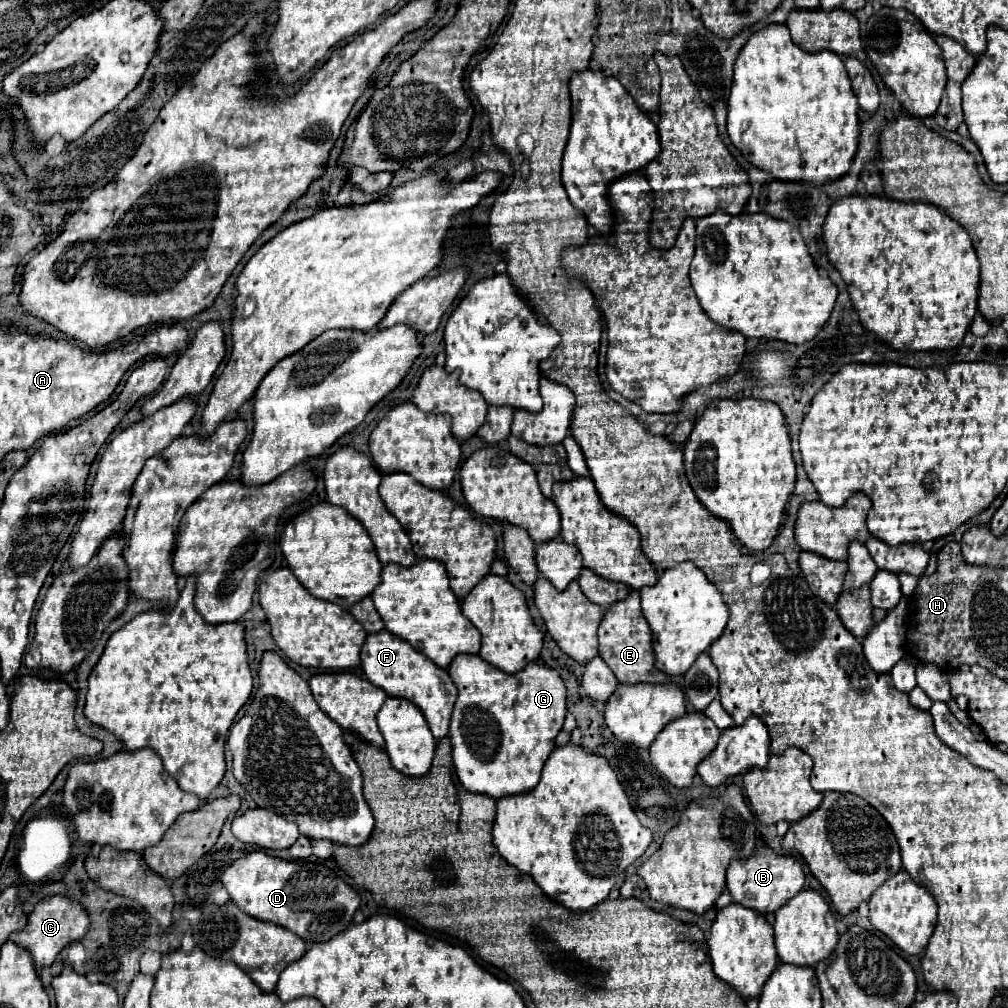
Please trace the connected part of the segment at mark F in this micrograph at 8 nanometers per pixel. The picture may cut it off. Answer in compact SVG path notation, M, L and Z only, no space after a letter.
M387 630L367 636L367 640L361 648L361 668L367 676L367 680L371 684L383 688L387 692L387 696L407 698L417 708L421 708L435 738L447 736L449 714L453 710L453 702L457 700L457 688L453 686L445 668L439 668L425 654L417 652L409 642L405 642L403 638L387 632Z

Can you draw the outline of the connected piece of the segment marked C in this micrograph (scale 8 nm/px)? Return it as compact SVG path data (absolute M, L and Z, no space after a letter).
M51 896L49 900L45 902L39 902L35 906L35 910L29 914L27 918L27 924L21 932L13 934L11 940L25 948L29 952L29 956L33 958L33 964L37 970L41 968L49 968L53 964L53 960L57 958L57 954L71 942L77 942L85 936L89 928L89 918L85 914L85 910L79 906L79 904L71 904L67 902L67 898L63 896Z

